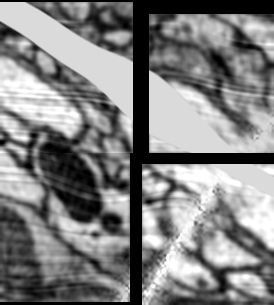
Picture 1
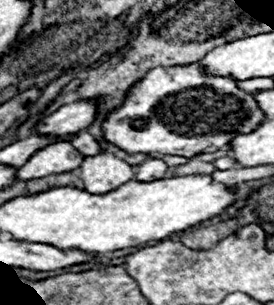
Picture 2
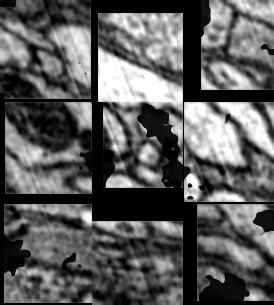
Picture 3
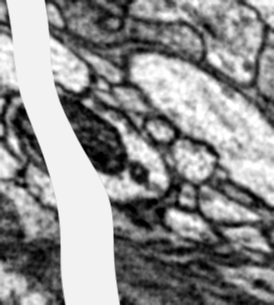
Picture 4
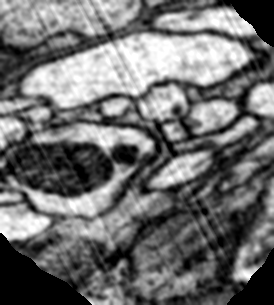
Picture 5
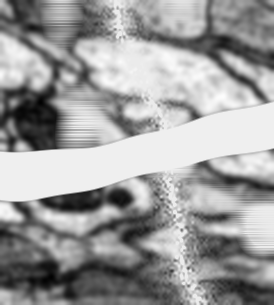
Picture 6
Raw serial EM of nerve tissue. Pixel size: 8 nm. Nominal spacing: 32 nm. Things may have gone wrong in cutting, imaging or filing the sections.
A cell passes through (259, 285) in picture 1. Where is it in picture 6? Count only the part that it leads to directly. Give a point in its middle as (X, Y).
(230, 228)

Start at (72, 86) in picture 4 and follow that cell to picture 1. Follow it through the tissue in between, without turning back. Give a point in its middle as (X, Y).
(18, 92)

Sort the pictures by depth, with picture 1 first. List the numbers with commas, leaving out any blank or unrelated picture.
1, 4, 2, 6, 5, 3

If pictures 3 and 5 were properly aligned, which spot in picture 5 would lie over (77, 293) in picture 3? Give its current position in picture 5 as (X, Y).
(207, 265)

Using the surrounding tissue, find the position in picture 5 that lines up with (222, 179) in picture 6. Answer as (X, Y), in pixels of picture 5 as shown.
(216, 92)

